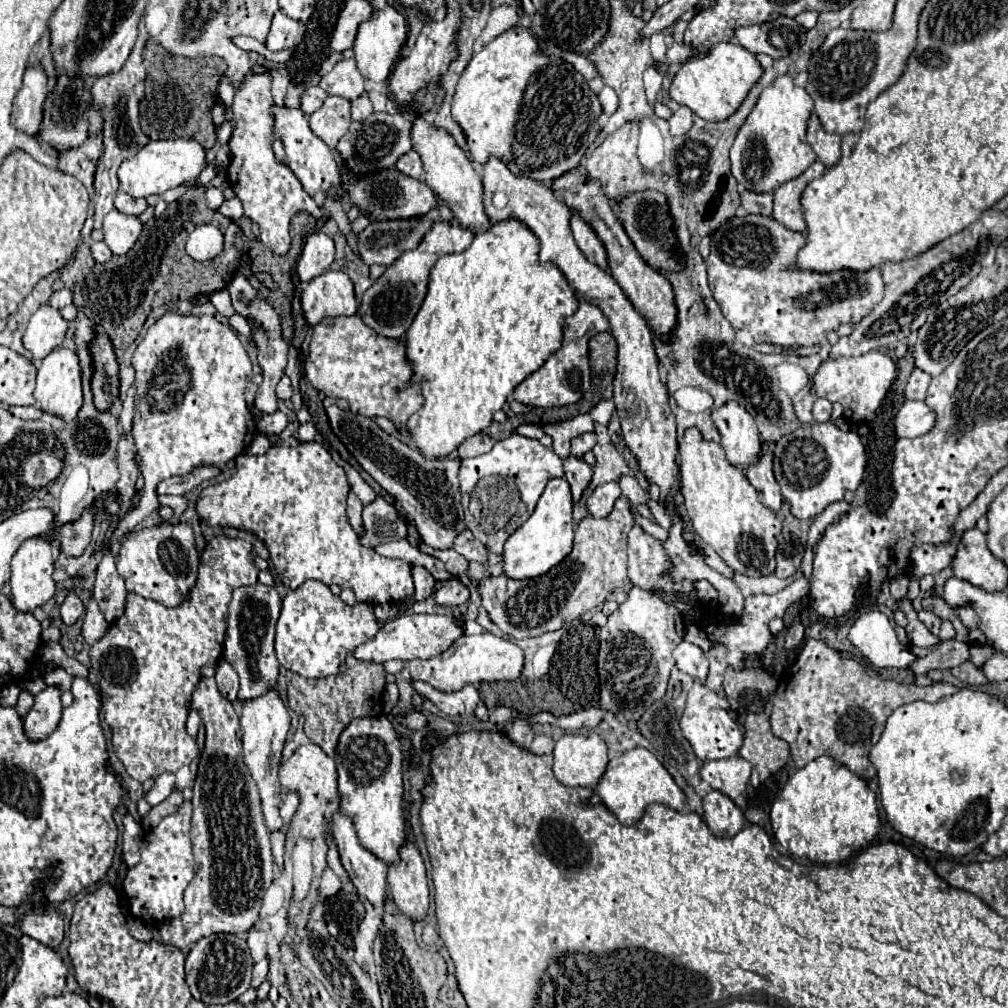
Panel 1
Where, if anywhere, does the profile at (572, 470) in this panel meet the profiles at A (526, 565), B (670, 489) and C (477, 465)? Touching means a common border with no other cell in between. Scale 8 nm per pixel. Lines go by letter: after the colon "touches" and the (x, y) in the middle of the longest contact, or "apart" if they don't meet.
A: touches (569, 487)
B: apart
C: touches (563, 467)

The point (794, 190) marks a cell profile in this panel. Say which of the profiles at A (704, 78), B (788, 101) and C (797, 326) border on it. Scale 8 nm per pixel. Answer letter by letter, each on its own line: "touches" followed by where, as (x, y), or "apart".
A: apart
B: touches (794, 177)
C: touches (786, 226)

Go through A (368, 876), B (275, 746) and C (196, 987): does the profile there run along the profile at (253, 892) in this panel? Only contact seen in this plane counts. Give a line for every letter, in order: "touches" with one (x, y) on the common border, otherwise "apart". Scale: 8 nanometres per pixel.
A: apart
B: touches (250, 772)
C: touches (208, 936)

